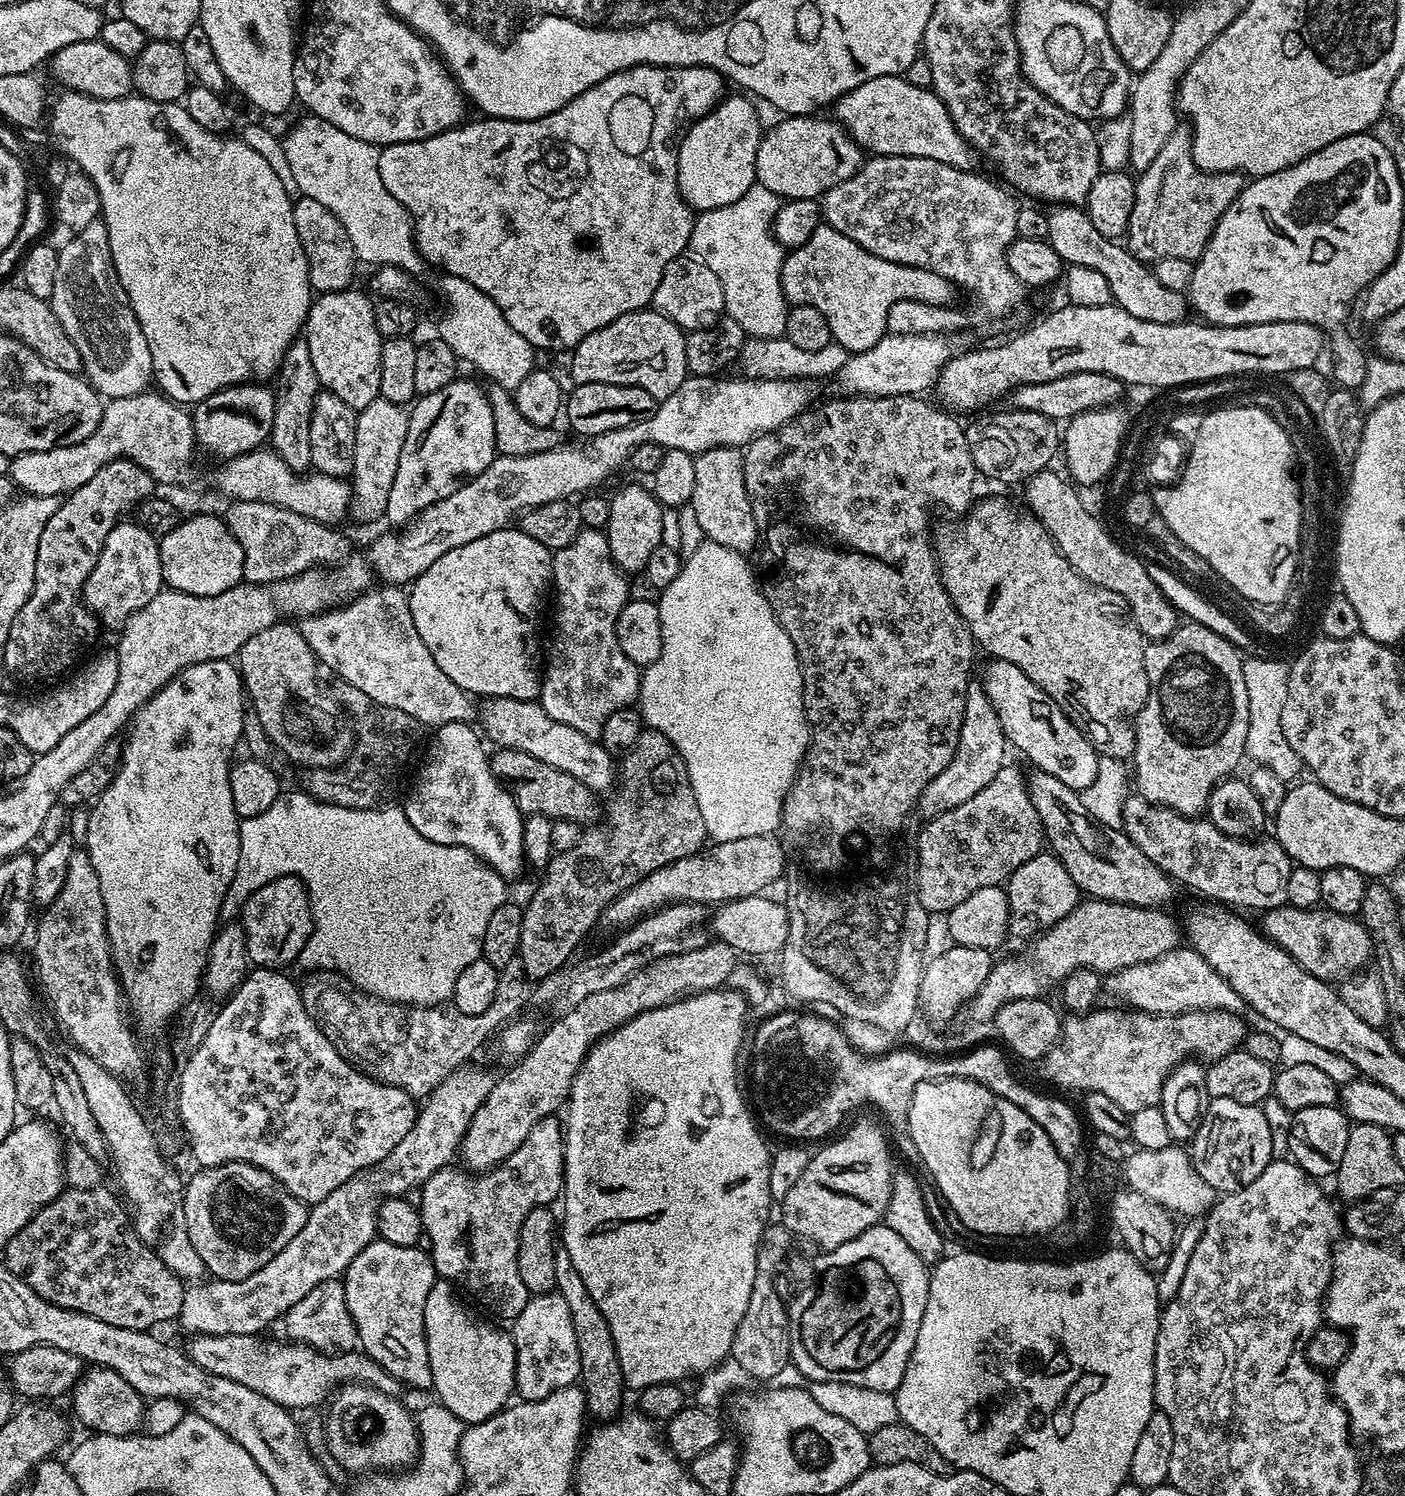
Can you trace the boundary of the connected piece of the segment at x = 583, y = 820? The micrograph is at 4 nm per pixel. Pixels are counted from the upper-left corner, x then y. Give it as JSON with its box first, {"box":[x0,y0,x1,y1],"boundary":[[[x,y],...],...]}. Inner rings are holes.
{"box":[490,748,597,826],"boundary":[[[496,748],[490,756],[492,772],[497,779],[506,785],[512,798],[521,812],[527,815],[546,815],[553,820],[569,820],[581,826],[588,826],[597,819],[597,793],[578,782],[570,774],[562,770],[554,770],[554,766],[546,766],[546,762],[538,762],[538,758],[513,748]]]}

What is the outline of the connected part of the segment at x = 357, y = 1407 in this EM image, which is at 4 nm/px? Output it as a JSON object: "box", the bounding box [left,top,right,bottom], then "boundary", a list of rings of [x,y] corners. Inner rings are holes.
{"box":[324,1382,420,1474],"boundary":[[[353,1382],[337,1387],[330,1397],[328,1417],[324,1420],[324,1440],[329,1454],[346,1471],[364,1472],[360,1474],[404,1470],[415,1464],[420,1454],[418,1420],[413,1413],[412,1416],[408,1413],[402,1401],[368,1384]]]}

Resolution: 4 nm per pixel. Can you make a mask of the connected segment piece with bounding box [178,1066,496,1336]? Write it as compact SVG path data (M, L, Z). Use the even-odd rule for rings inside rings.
M472 1066L455 1068L426 1097L419 1105L416 1121L410 1134L406 1134L406 1138L402 1138L402 1142L394 1146L390 1155L382 1158L382 1162L378 1162L367 1172L362 1172L359 1176L342 1182L342 1186L326 1194L322 1202L311 1205L306 1218L306 1226L302 1226L302 1230L298 1230L298 1234L294 1234L294 1238L290 1238L290 1242L286 1242L286 1246L282 1246L282 1250L274 1254L274 1258L270 1258L270 1262L266 1262L262 1270L250 1274L250 1278L245 1280L212 1278L207 1282L193 1283L185 1291L178 1324L181 1324L192 1336L221 1336L222 1334L254 1336L263 1333L263 1328L270 1327L275 1320L277 1323L284 1313L290 1310L290 1306L294 1306L294 1302L302 1302L302 1298L306 1298L306 1294L310 1294L310 1290L314 1290L318 1282L343 1277L350 1262L358 1258L358 1254L371 1240L377 1239L376 1209L380 1207L381 1200L389 1196L404 1196L412 1187L415 1189L417 1186L422 1186L430 1178L430 1174L434 1174L439 1168L449 1167L453 1163L452 1155L455 1157L459 1153L460 1143L464 1140L472 1116L478 1114L478 1106L486 1102L486 1094L490 1094L490 1090L496 1084L496 1076L493 1073L488 1073L484 1068L468 1067Z

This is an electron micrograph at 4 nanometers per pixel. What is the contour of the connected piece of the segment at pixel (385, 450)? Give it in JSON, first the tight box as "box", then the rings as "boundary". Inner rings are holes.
{"box":[351,398,410,520],"boundary":[[[377,398],[370,406],[359,409],[354,430],[354,466],[351,515],[360,520],[376,520],[384,516],[386,502],[390,502],[390,486],[394,486],[394,474],[398,474],[398,458],[402,446],[406,446],[406,430],[410,412],[403,404],[386,402]]]}

